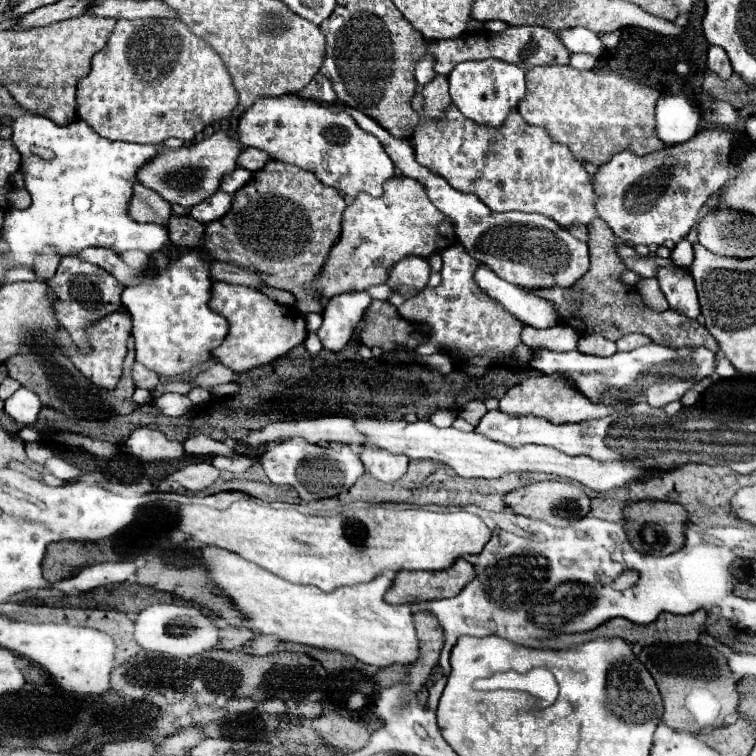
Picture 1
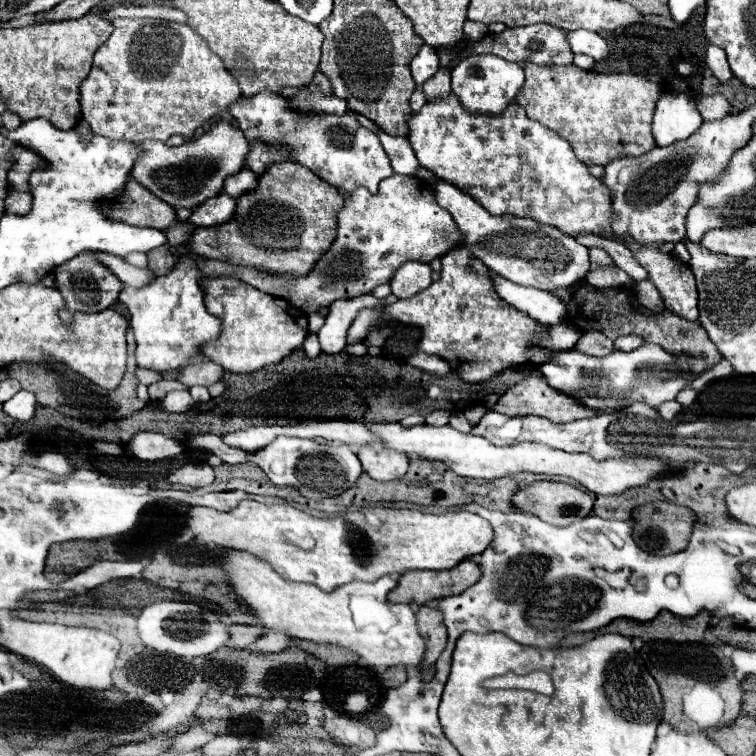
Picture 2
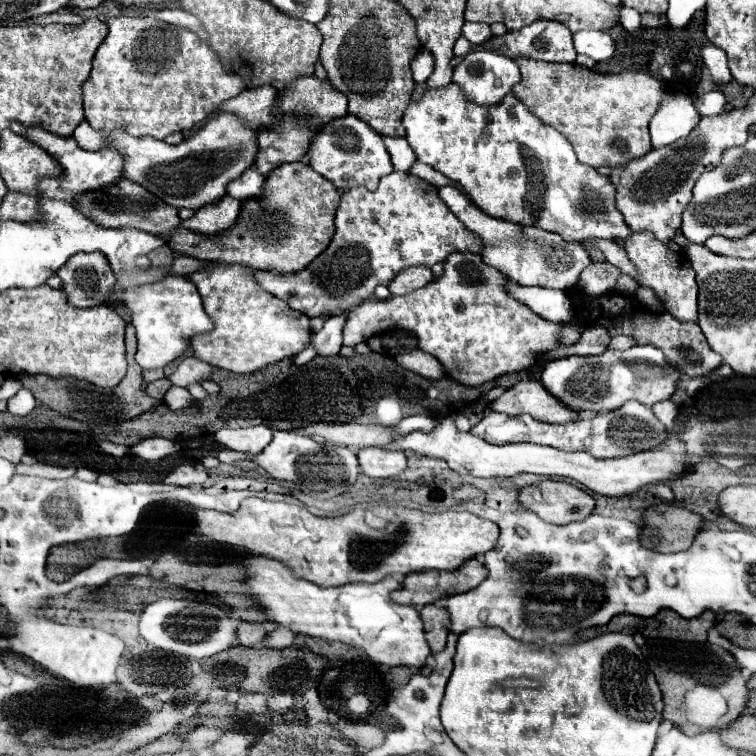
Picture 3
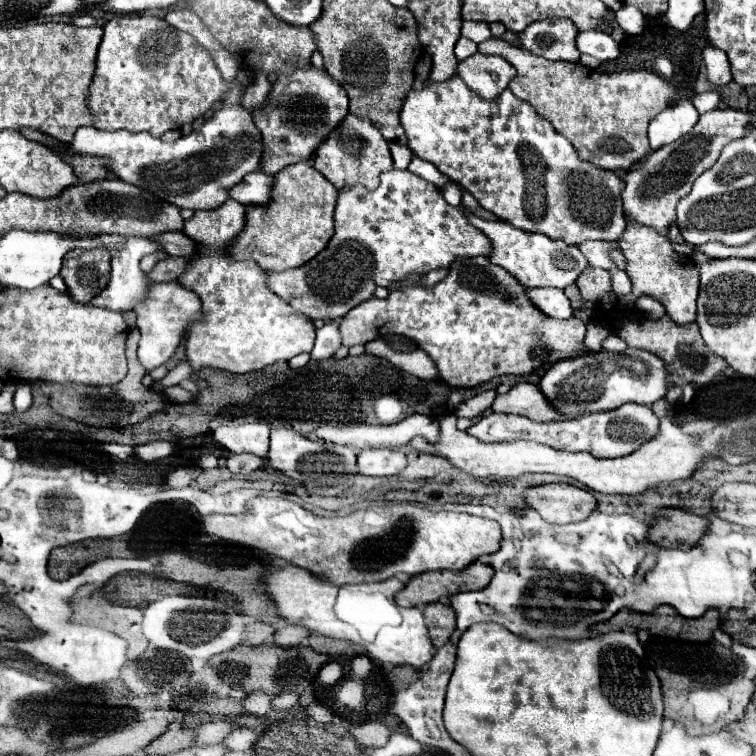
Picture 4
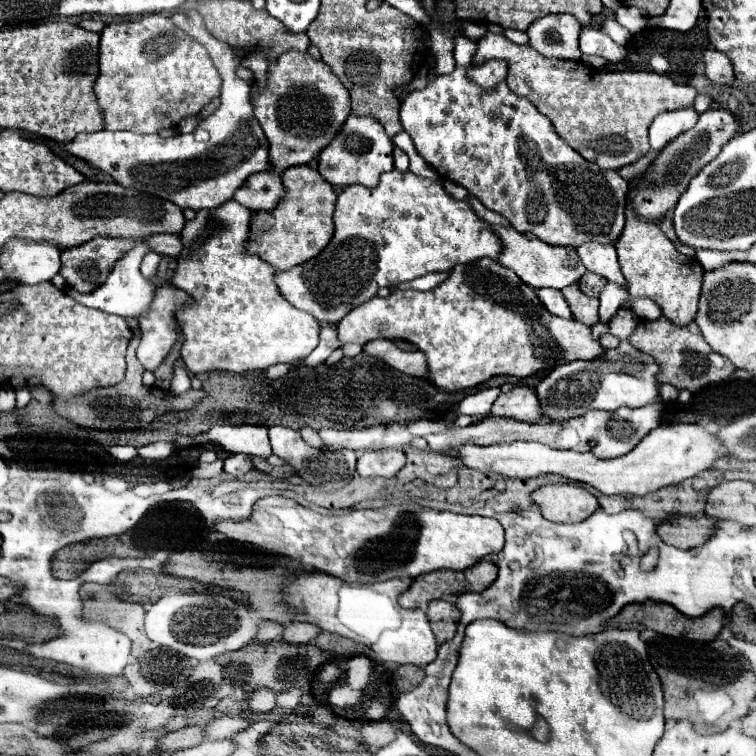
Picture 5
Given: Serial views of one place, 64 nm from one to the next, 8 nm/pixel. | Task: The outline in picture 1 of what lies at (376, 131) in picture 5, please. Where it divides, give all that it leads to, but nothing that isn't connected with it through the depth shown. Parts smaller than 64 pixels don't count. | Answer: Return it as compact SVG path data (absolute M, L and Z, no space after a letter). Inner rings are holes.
M296 94L258 98L240 114L238 136L244 146L260 148L280 162L310 170L322 184L336 188L344 196L360 192L380 196L384 180L394 176L394 164L376 136L364 132L346 110L332 112L324 104L302 100Z

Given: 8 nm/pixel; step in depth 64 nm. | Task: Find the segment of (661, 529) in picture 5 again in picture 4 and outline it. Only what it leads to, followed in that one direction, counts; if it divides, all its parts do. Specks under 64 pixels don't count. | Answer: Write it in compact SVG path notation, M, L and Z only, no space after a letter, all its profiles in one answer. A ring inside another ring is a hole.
M662 508L650 526L648 540L664 548L692 548L708 532L710 520L678 508Z

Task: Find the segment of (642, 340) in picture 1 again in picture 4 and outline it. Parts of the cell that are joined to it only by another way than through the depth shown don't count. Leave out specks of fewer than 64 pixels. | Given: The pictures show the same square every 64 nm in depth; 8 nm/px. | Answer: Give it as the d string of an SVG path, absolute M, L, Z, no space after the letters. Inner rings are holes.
M610 334L610 336L604 340L602 348L604 348L604 350L612 350L612 352L622 352L622 350L626 348L626 342L624 342L618 334Z

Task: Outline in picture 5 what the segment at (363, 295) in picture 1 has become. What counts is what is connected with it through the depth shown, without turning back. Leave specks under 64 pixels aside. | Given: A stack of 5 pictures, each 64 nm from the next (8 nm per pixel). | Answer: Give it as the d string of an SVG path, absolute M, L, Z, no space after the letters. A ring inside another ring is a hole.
M326 326L320 332L320 344L314 348L314 352L302 364L308 368L314 368L316 364L322 364L338 346L340 346L340 340L336 336L336 326Z

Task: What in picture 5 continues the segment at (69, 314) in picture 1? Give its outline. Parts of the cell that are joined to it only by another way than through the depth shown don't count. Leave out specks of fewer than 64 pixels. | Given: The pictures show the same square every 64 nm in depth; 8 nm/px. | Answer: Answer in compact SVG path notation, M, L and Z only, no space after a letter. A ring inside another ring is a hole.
M96 236L92 242L62 252L62 268L66 284L78 292L92 292L112 272L112 264L124 256L136 240L120 236Z

